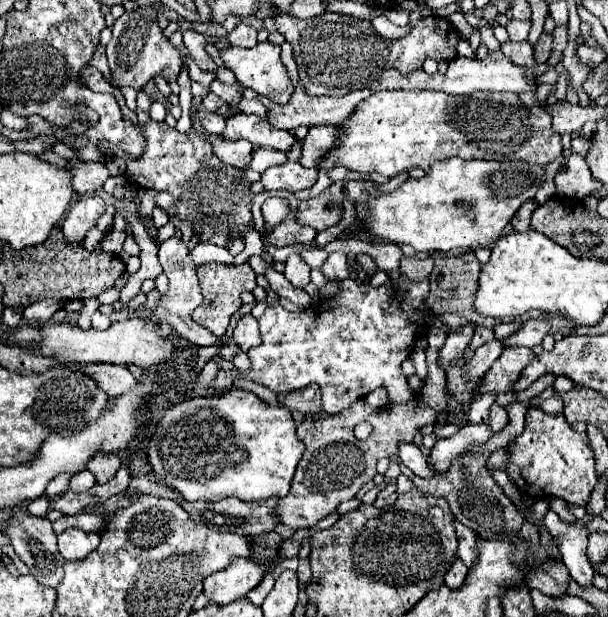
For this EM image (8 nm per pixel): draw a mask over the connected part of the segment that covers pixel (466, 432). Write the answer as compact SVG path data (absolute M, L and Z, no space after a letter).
M464 425L454 437L438 439L430 451L430 459L436 471L448 471L450 463L466 453L480 453L486 441L494 435L490 425Z

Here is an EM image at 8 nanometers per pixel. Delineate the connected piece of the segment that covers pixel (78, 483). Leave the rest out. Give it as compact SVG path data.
M78 471L70 479L70 489L76 491L76 493L80 493L80 491L88 491L94 483L96 483L96 479L94 479L94 475L90 471Z

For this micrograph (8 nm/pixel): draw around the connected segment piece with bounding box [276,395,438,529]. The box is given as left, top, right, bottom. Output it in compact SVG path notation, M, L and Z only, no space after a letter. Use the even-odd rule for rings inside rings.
M418 395L408 403L388 403L384 407L370 407L364 399L358 399L352 407L336 415L328 415L324 419L304 419L296 433L306 445L306 451L296 467L290 493L276 505L280 521L292 529L316 527L324 517L334 513L342 501L356 497L356 493L376 477L376 461L380 457L396 455L398 443L412 443L414 435L424 425L436 423L436 419L438 413L432 407L426 407ZM360 421L368 421L374 427L372 435L364 441L354 437L354 427Z

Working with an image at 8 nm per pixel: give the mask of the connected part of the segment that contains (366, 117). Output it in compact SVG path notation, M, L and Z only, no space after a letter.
M378 91L378 93L372 93L364 103L360 103L356 107L356 113L352 113L352 117L342 125L342 131L344 131L344 139L340 139L340 143L336 143L336 147L326 155L324 161L320 161L318 165L320 167L336 167L336 165L344 165L352 171L360 171L360 173L372 173L372 171L378 171L386 177L394 177L394 175L400 175L404 171L410 171L414 167L420 167L424 169L424 173L430 169L430 165L434 161L444 161L444 159L450 159L450 157L460 157L460 159L494 159L494 161L516 161L516 159L524 159L524 161L530 161L530 163L536 163L536 165L542 165L546 167L550 161L554 161L560 151L562 151L562 143L560 143L560 135L552 131L552 117L546 109L542 107L526 107L518 93L472 93L472 95L448 95L448 93L442 93L442 91Z

